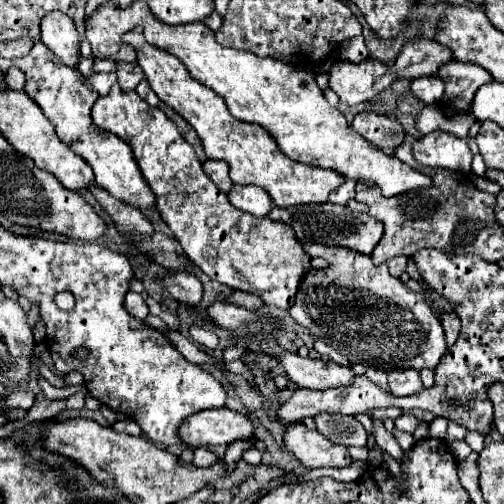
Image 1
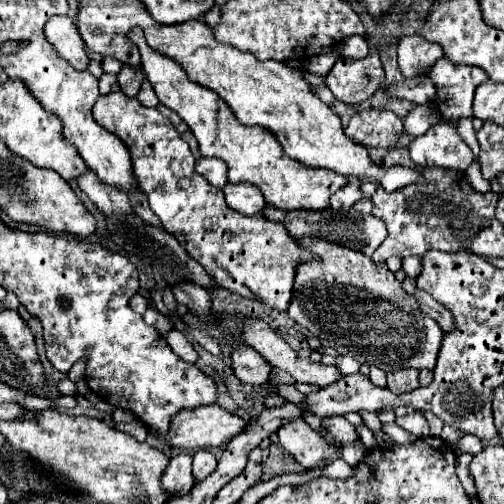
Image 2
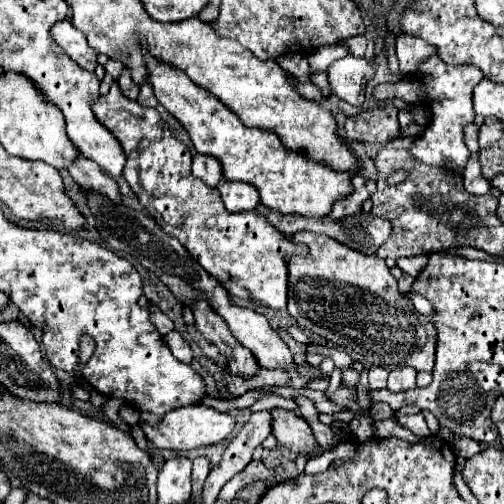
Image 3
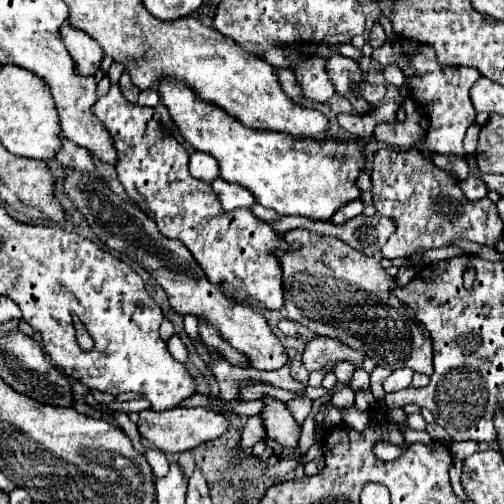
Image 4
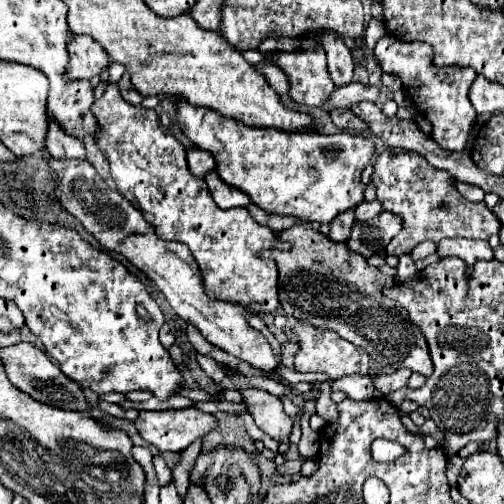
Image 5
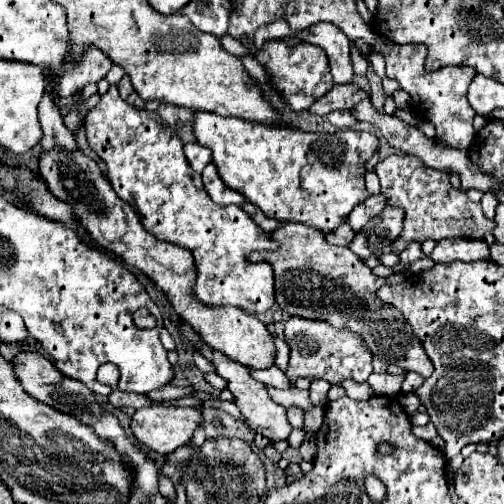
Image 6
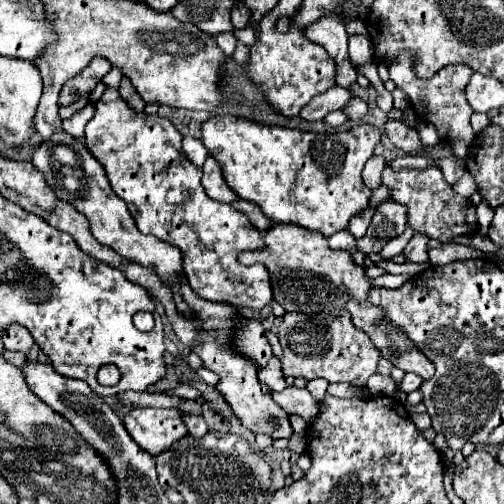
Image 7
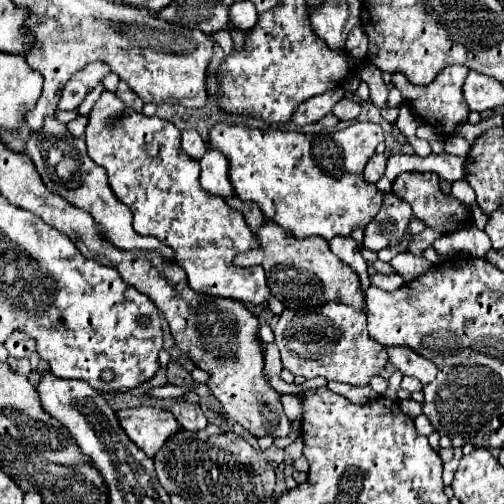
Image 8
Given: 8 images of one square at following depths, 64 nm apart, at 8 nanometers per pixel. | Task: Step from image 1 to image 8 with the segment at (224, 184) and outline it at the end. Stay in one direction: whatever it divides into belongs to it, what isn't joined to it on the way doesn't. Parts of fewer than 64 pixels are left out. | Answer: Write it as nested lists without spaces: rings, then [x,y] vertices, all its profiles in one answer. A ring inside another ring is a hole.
[[[184,130],[182,132],[182,148],[194,160],[200,160],[200,156],[204,156],[204,152],[208,150],[206,144],[204,144],[204,140],[198,136],[196,130]]]

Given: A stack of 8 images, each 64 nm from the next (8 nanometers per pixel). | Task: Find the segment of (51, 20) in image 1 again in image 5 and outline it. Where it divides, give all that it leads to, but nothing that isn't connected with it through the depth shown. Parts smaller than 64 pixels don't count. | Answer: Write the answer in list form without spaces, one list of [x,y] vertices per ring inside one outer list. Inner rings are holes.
[[[70,36],[68,54],[70,54],[70,66],[66,76],[70,80],[94,78],[108,64],[108,54],[90,36]]]

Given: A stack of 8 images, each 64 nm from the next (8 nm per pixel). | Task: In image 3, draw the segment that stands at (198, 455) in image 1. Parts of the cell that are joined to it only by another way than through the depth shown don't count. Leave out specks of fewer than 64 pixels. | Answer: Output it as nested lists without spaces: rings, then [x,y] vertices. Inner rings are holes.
[[[204,456],[194,458],[194,468],[192,468],[192,498],[198,498],[200,488],[204,484],[204,480],[206,480],[210,468],[212,468],[212,464],[210,464],[208,458],[204,458]]]

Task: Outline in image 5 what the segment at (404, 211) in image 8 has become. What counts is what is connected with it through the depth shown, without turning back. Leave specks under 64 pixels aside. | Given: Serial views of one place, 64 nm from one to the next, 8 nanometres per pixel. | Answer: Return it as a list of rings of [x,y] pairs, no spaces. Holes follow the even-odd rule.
[[[380,212],[376,218],[368,222],[354,220],[352,234],[346,240],[346,244],[354,252],[370,258],[382,252],[382,248],[396,236],[396,232],[400,232],[400,226],[402,226],[400,216],[390,214],[390,212]]]

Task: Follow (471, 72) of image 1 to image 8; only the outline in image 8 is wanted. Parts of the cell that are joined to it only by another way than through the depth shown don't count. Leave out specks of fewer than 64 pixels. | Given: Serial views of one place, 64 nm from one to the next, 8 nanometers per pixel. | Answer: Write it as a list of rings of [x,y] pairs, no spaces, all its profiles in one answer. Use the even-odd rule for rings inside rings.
[[[448,66],[438,74],[438,78],[432,80],[432,84],[426,84],[426,86],[412,84],[408,78],[404,78],[402,72],[392,74],[392,84],[402,92],[404,100],[410,102],[414,112],[424,122],[436,126],[436,130],[442,134],[442,138],[452,138],[458,132],[458,128],[468,122],[468,114],[470,114],[470,108],[468,108],[468,104],[464,104],[464,94],[462,94],[464,76],[468,76],[468,68]]]

